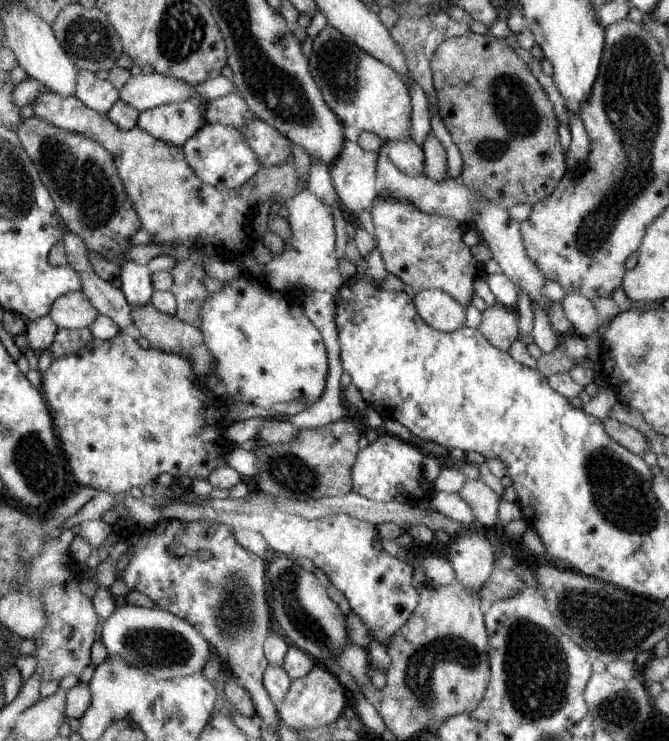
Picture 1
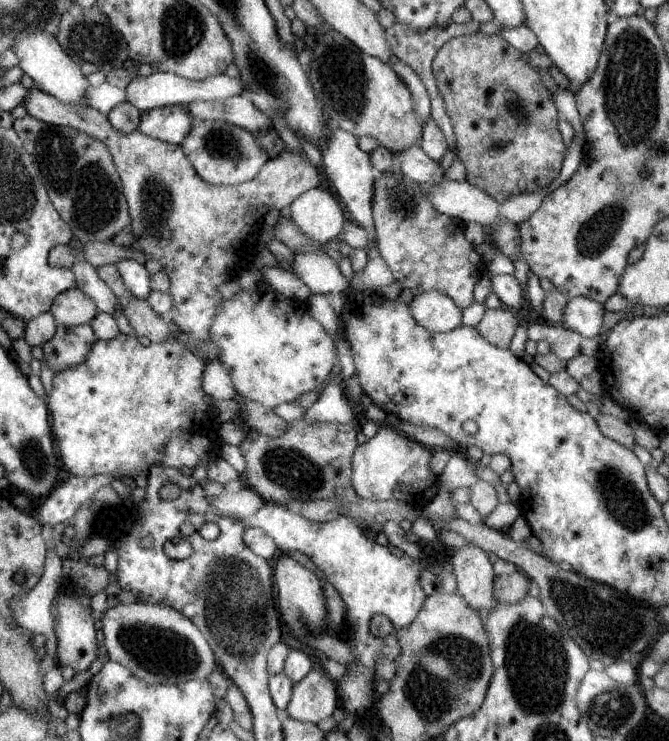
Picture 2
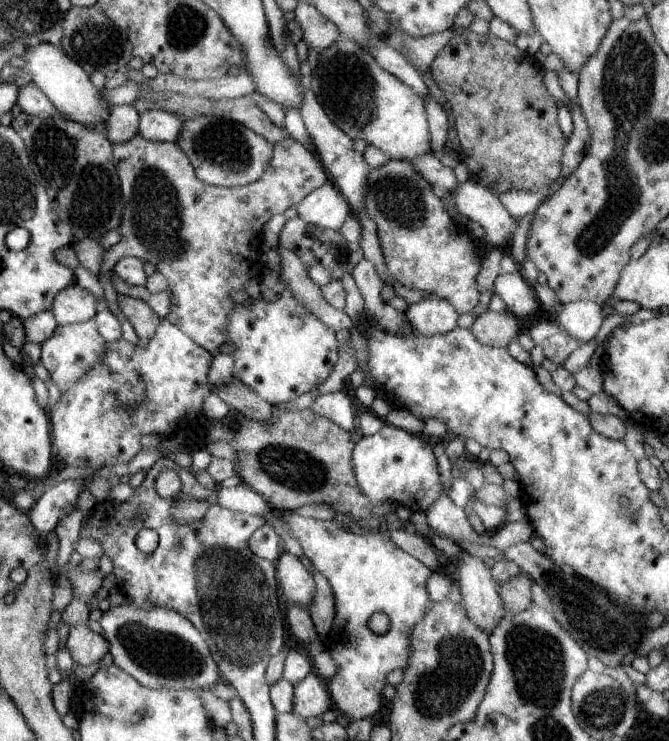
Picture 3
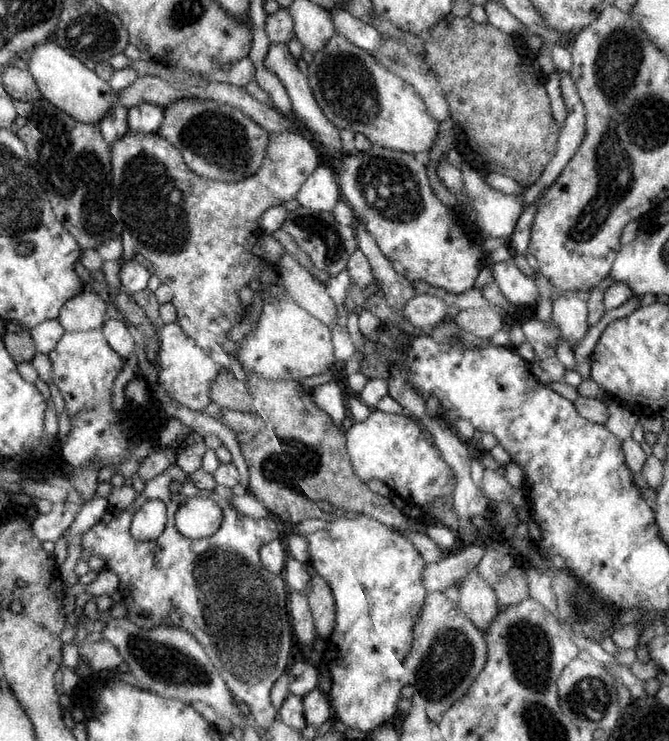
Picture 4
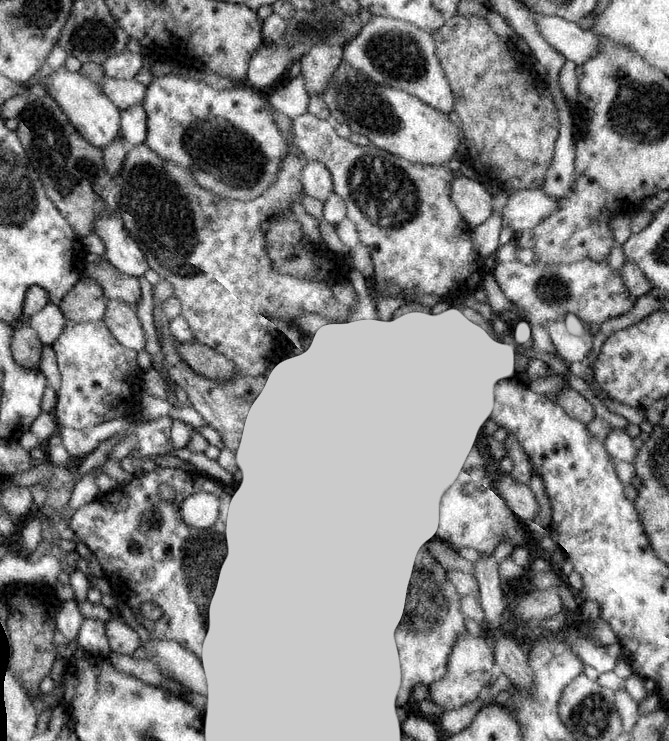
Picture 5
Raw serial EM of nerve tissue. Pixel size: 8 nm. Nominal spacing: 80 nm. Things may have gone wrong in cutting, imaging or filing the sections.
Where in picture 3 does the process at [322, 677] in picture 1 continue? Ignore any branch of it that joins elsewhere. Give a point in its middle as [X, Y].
[312, 698]

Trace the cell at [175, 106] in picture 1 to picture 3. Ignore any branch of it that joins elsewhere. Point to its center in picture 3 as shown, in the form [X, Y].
[156, 125]

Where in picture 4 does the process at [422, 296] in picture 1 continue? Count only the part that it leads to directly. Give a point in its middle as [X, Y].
[425, 312]

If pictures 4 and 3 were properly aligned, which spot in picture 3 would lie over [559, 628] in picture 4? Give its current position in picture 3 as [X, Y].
[566, 639]

